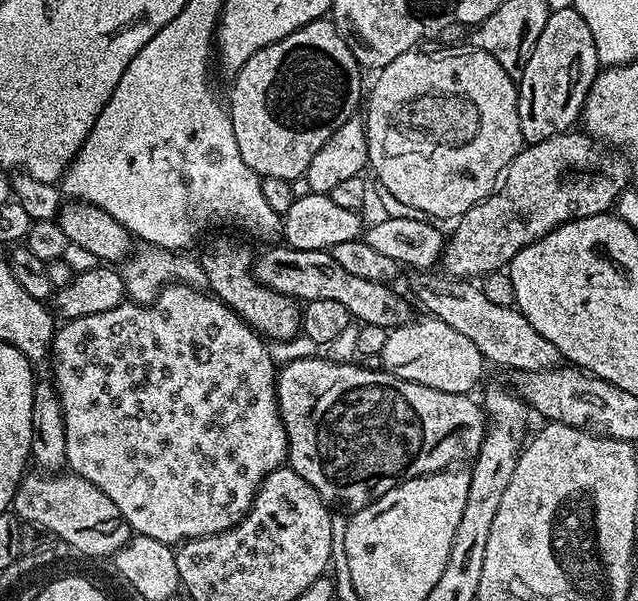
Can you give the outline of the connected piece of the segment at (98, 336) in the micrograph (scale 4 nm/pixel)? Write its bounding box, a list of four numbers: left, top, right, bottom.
[51,284,289,544]

